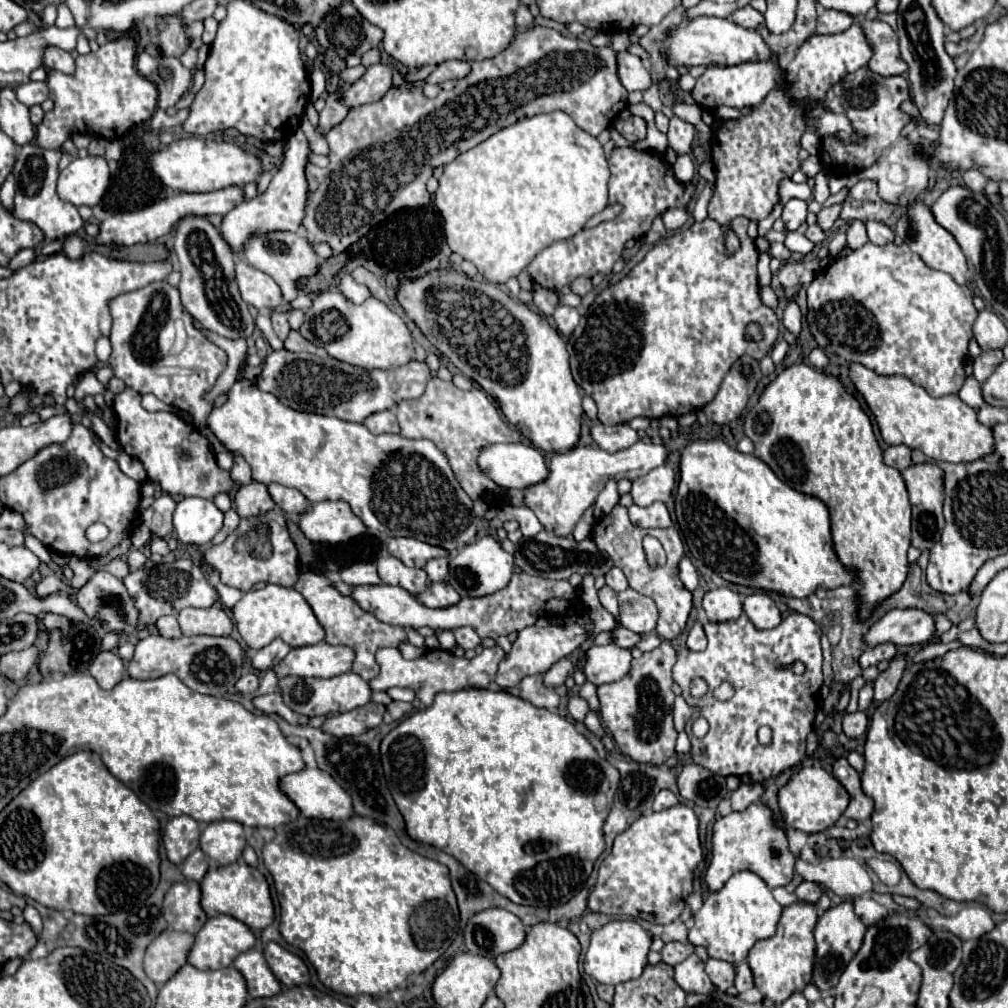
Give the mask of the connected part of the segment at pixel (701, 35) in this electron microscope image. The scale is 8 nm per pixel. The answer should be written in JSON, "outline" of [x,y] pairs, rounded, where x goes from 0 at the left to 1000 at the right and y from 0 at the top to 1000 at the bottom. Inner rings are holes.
{"outline":[[[690,17],[683,23],[675,23],[673,27],[667,27],[663,31],[665,45],[661,47],[661,61],[667,66],[687,66],[687,64],[732,64],[738,61],[752,61],[752,59],[762,59],[766,51],[762,45],[756,41],[752,31],[734,27],[722,19],[712,19],[712,17]]]}

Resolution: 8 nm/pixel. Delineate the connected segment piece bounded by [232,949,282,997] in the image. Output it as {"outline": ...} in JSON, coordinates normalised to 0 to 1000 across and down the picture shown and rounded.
{"outline":[[[246,941],[246,943],[238,945],[230,953],[230,957],[242,967],[248,989],[268,989],[280,981],[280,977],[270,967],[270,963],[264,961],[262,947],[254,941]]]}

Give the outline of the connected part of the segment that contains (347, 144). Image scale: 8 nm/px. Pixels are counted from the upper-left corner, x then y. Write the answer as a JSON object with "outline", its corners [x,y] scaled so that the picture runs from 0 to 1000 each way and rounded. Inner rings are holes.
{"outline":[[[536,25],[512,33],[506,47],[496,55],[482,61],[470,61],[468,70],[456,78],[450,88],[438,88],[435,96],[425,98],[419,92],[421,84],[423,80],[401,80],[397,86],[389,86],[375,102],[365,102],[363,106],[347,110],[347,114],[323,134],[327,144],[327,168],[317,168],[310,162],[304,166],[308,189],[302,225],[310,241],[321,239],[335,253],[363,233],[365,225],[385,217],[389,211],[397,207],[425,205],[429,193],[423,188],[423,180],[431,166],[450,160],[456,152],[478,142],[492,130],[510,124],[518,116],[560,110],[575,128],[593,136],[605,124],[613,102],[615,110],[623,104],[623,90],[613,80],[611,51],[607,47],[587,47],[583,41],[560,37],[554,31]]]}

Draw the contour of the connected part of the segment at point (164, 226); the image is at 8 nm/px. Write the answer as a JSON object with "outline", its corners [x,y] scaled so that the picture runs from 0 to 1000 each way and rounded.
{"outline":[[[222,186],[216,189],[208,189],[208,191],[179,191],[175,195],[167,195],[161,197],[149,205],[137,207],[137,209],[125,209],[125,211],[115,211],[103,219],[99,219],[97,223],[97,233],[93,235],[93,239],[97,243],[135,243],[135,241],[149,241],[155,239],[163,233],[169,231],[169,227],[187,211],[192,213],[224,213],[228,211],[232,205],[236,205],[242,199],[242,188],[240,186]]]}

